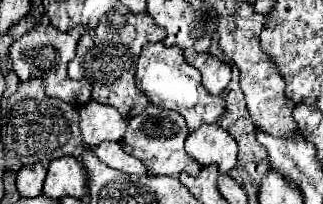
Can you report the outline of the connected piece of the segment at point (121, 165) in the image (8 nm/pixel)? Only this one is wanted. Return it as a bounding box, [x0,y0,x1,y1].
[95,143,149,175]

